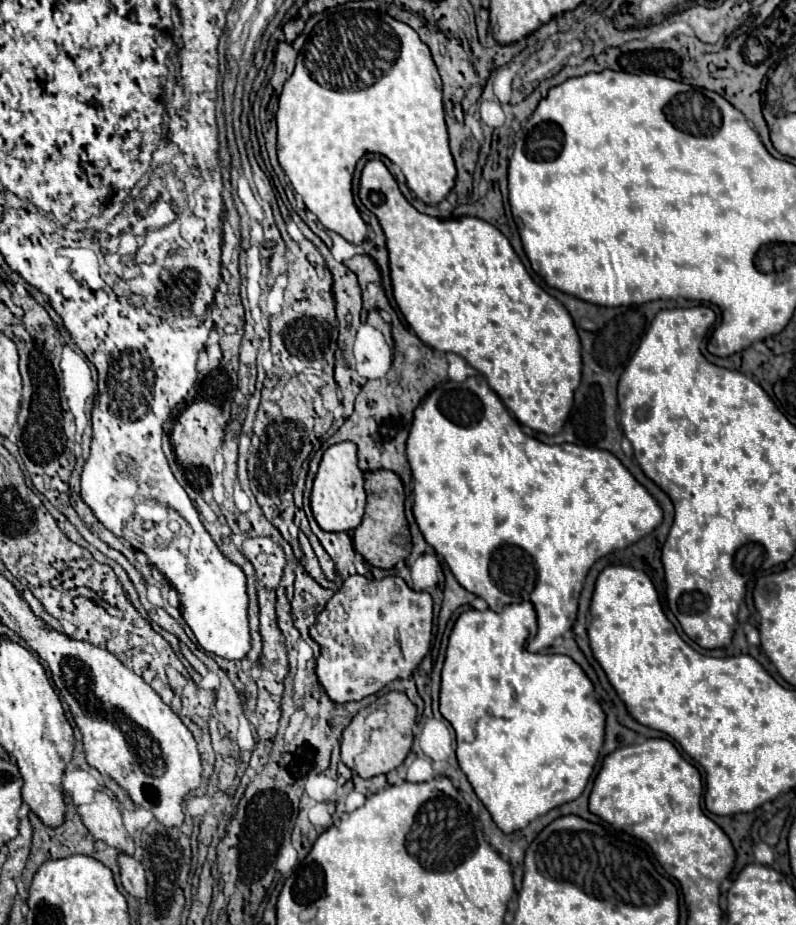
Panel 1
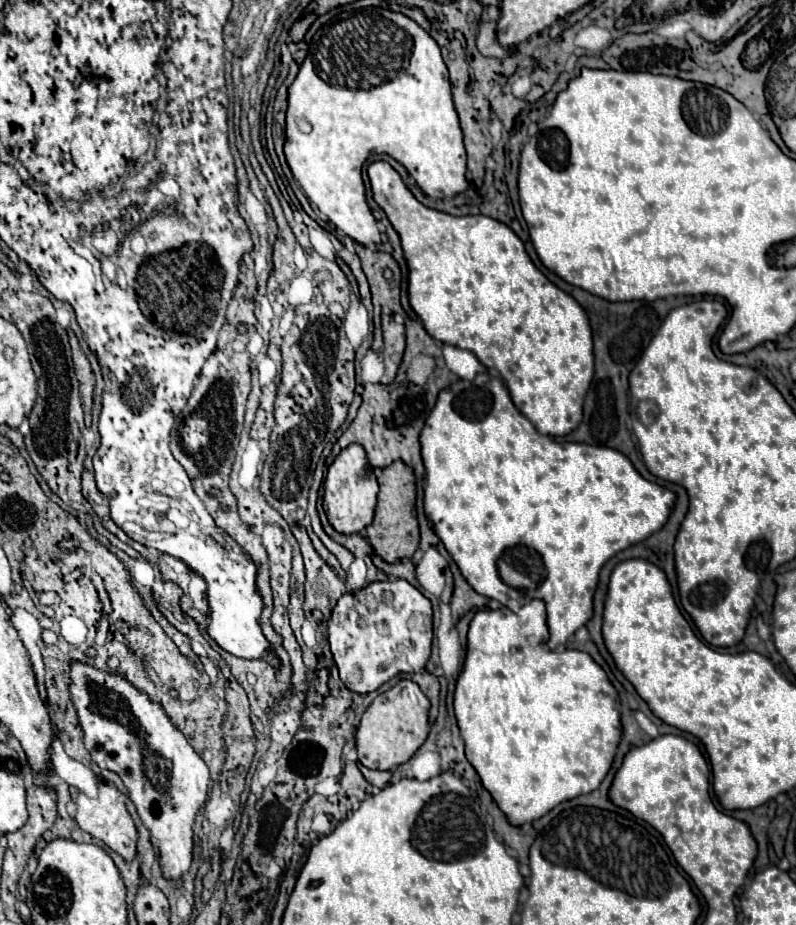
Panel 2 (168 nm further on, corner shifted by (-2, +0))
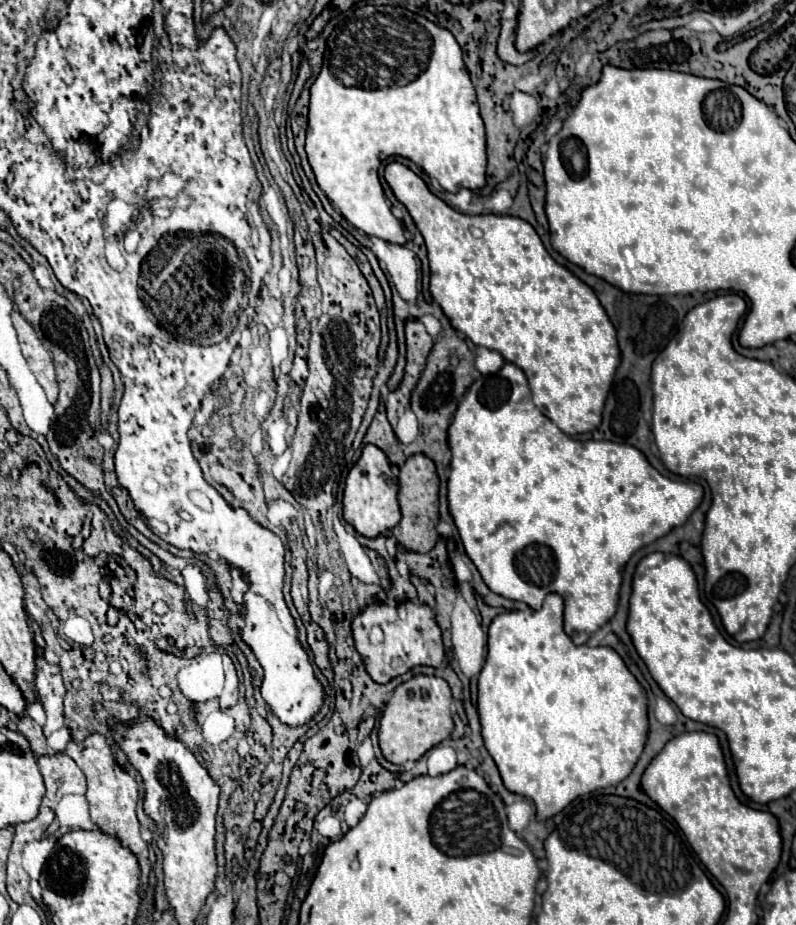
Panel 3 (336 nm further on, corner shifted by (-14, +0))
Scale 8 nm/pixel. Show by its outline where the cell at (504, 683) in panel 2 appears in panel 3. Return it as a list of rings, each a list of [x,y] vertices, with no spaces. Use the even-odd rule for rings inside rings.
[[[549,594],[539,610],[525,608],[525,610],[513,610],[513,612],[503,612],[503,614],[495,616],[495,620],[489,626],[487,648],[489,648],[489,654],[487,654],[485,666],[479,674],[479,684],[477,684],[479,686],[477,712],[479,712],[479,722],[481,722],[481,736],[483,736],[487,752],[491,754],[491,758],[495,760],[495,764],[499,768],[505,788],[513,794],[533,800],[535,808],[537,808],[537,820],[547,820],[547,818],[559,814],[575,798],[589,794],[593,790],[599,790],[599,788],[615,786],[631,774],[631,770],[643,750],[643,744],[647,738],[647,728],[649,728],[647,698],[643,694],[643,688],[639,686],[639,682],[635,680],[635,676],[629,672],[623,658],[615,650],[605,648],[605,646],[589,648],[585,644],[583,646],[567,644],[567,634],[563,630],[563,600],[557,594]]]

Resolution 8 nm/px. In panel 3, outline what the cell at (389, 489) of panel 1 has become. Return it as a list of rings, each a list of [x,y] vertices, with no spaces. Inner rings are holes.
[[[411,456],[399,472],[399,506],[401,506],[401,522],[391,530],[397,542],[411,552],[429,552],[437,542],[437,524],[439,524],[439,478],[435,472],[435,464],[427,460],[427,456]]]

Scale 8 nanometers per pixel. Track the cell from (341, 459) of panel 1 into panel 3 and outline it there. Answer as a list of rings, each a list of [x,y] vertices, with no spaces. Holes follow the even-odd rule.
[[[373,444],[363,448],[361,458],[349,470],[345,478],[345,494],[343,494],[343,518],[349,522],[361,536],[375,538],[387,536],[391,528],[401,520],[399,504],[397,504],[397,478],[391,472],[391,464],[387,456]]]

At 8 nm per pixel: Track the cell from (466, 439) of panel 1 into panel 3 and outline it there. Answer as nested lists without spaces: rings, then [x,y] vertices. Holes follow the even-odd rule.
[[[505,364],[497,374],[481,376],[477,378],[469,390],[465,392],[463,400],[459,402],[453,420],[447,430],[447,442],[451,450],[451,472],[447,480],[447,502],[449,502],[449,514],[459,530],[461,542],[465,546],[467,556],[471,562],[477,566],[483,582],[499,596],[507,596],[509,600],[519,600],[525,602],[531,608],[539,608],[543,598],[551,592],[559,594],[565,600],[565,632],[575,644],[585,644],[589,640],[589,634],[597,632],[603,624],[609,622],[609,618],[617,610],[617,600],[619,600],[619,586],[621,586],[621,570],[631,558],[635,550],[641,546],[665,536],[671,532],[675,526],[685,524],[685,520],[691,516],[691,512],[699,506],[703,488],[699,484],[685,484],[685,482],[673,482],[665,476],[661,476],[649,462],[647,458],[633,446],[629,444],[615,444],[615,442],[597,442],[597,440],[587,440],[579,442],[573,440],[571,436],[563,434],[549,418],[545,418],[535,404],[531,402],[531,392],[527,386],[527,378],[521,368],[515,364]]]

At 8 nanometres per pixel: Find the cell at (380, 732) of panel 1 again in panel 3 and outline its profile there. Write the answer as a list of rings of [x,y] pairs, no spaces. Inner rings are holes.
[[[413,676],[411,680],[399,684],[393,696],[385,704],[379,720],[379,746],[385,760],[393,764],[405,764],[419,760],[429,748],[443,742],[451,730],[453,720],[449,714],[451,690],[445,680],[435,676]]]

